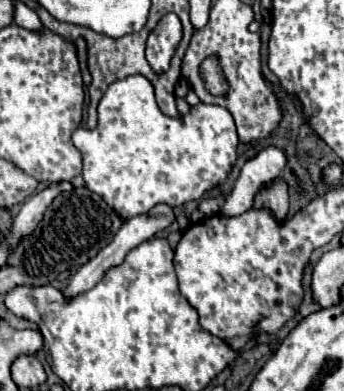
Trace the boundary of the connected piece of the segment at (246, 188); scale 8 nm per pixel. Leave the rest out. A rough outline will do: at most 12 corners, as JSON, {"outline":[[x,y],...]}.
{"outline":[[267,147],[243,165],[221,205],[223,217],[253,207],[253,197],[281,177],[285,153]]}

